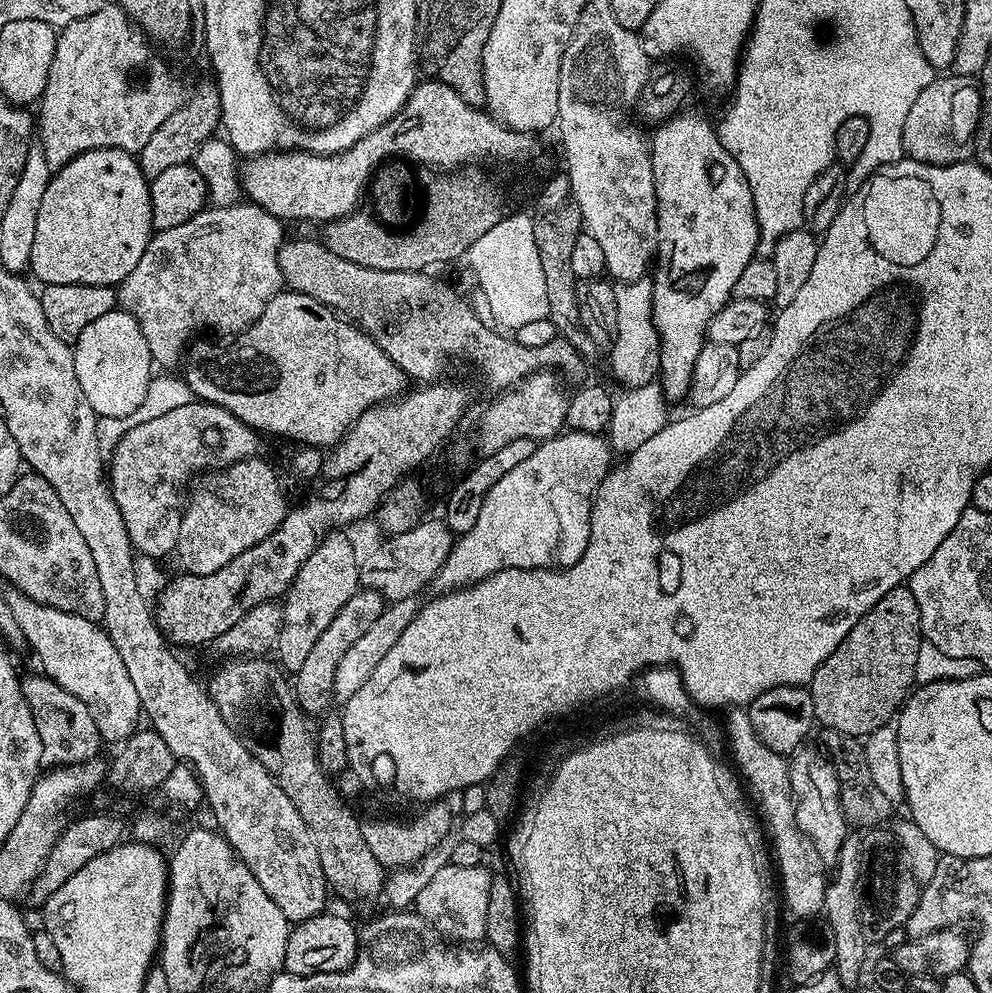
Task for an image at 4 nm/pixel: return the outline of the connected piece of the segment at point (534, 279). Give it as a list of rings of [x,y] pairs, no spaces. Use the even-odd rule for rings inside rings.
[[[510,212],[502,221],[482,234],[466,253],[470,268],[482,290],[491,314],[502,324],[515,326],[548,317],[546,282],[542,258],[534,237],[534,224],[529,213]]]

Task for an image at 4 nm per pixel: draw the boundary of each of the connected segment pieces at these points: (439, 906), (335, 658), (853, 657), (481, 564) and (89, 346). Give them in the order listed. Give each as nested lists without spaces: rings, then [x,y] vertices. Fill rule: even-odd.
[[[483,863],[478,866],[454,866],[447,864],[418,894],[414,905],[415,911],[419,912],[425,920],[429,921],[433,928],[441,937],[452,940],[464,940],[460,942],[480,942],[485,939],[484,931],[486,930],[486,909],[488,899],[490,899],[490,882],[493,878],[491,871],[487,872],[487,867]]]
[[[364,588],[356,592],[342,610],[338,610],[334,622],[326,626],[326,631],[318,637],[318,642],[314,642],[314,647],[310,649],[310,655],[306,657],[306,662],[294,673],[294,689],[296,700],[300,704],[301,710],[309,717],[319,717],[321,714],[329,711],[328,703],[333,703],[332,687],[334,686],[334,674],[338,670],[338,662],[346,655],[346,650],[354,646],[357,638],[362,638],[378,618],[382,618],[386,607],[386,601],[383,596],[379,596],[374,590]]]
[[[906,586],[890,590],[890,594],[882,594],[882,598],[874,602],[872,609],[858,618],[854,630],[850,630],[850,634],[842,638],[838,650],[834,650],[834,654],[830,654],[830,658],[826,658],[826,662],[818,666],[813,674],[810,691],[814,698],[816,724],[825,724],[829,733],[857,738],[866,737],[874,730],[892,724],[916,684],[914,665],[921,643],[920,615],[918,602],[914,602],[914,594]]]
[[[571,430],[561,431],[559,434],[549,436],[547,440],[537,443],[534,454],[530,454],[530,458],[525,458],[519,466],[514,466],[514,470],[509,470],[503,478],[498,478],[498,482],[494,482],[494,486],[490,486],[490,490],[486,494],[486,498],[482,502],[482,511],[478,514],[474,526],[470,526],[468,532],[463,533],[453,543],[452,550],[446,562],[442,566],[442,570],[438,570],[434,581],[434,588],[437,593],[443,594],[453,592],[455,588],[467,588],[469,584],[476,584],[480,580],[485,580],[487,576],[493,576],[495,572],[501,572],[507,568],[546,568],[549,567],[555,558],[556,552],[564,559],[565,565],[578,562],[578,558],[582,558],[582,554],[588,545],[590,538],[590,526],[592,525],[592,499],[596,496],[596,491],[601,482],[606,478],[606,474],[613,467],[614,453],[605,437],[595,432],[574,432]]]
[[[117,306],[110,314],[102,314],[102,318],[90,322],[90,326],[78,334],[72,357],[78,386],[82,386],[82,394],[86,394],[97,417],[122,418],[142,406],[146,386],[154,375],[154,363],[139,322],[130,313]]]

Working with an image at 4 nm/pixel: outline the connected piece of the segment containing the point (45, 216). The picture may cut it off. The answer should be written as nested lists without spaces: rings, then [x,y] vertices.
[[[99,148],[78,154],[70,162],[52,173],[52,181],[46,186],[46,194],[42,194],[42,206],[38,206],[38,222],[34,226],[34,246],[30,250],[30,272],[45,284],[89,284],[90,286],[119,286],[123,280],[138,264],[143,251],[152,240],[154,229],[152,227],[152,211],[150,210],[150,180],[140,168],[140,161],[131,152],[124,152],[120,148]]]

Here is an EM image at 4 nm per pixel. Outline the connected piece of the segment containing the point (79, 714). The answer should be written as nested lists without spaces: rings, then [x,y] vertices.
[[[43,674],[35,675],[28,677],[25,675],[20,681],[20,689],[22,698],[26,698],[26,706],[30,706],[30,714],[34,714],[34,726],[38,726],[38,738],[42,742],[41,765],[80,764],[83,760],[93,759],[99,753],[96,751],[102,747],[102,741],[98,726],[94,726],[94,718],[90,718],[90,710],[86,710],[86,706],[82,706],[82,702],[74,698],[74,694],[62,690],[58,682],[54,682]]]

